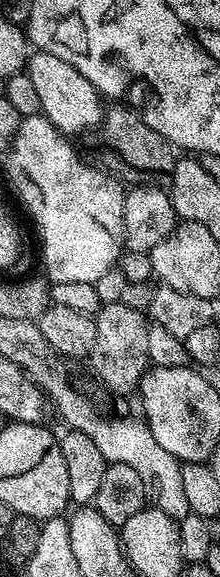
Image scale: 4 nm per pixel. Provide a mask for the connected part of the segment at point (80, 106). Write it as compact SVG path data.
M35 51L25 64L25 74L33 81L33 89L41 101L41 114L58 131L68 137L76 137L90 127L98 128L104 121L105 103L93 84L69 61L53 57L53 53Z

